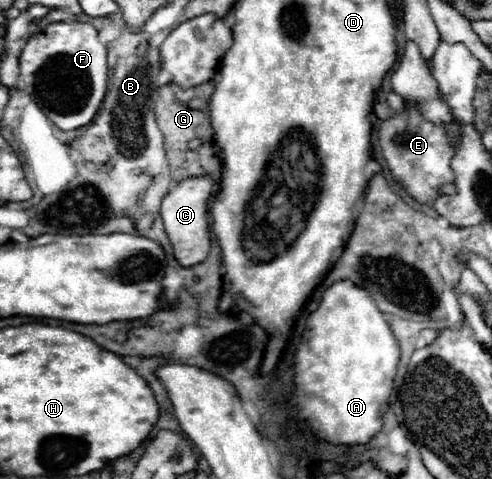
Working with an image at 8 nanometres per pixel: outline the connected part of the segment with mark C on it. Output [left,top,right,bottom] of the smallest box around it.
[161,176,213,266]

